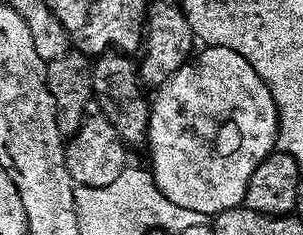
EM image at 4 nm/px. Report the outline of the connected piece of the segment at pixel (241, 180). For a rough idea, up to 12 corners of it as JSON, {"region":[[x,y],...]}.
{"region":[[211,46],[157,87],[154,182],[213,216],[245,203],[278,109]]}

